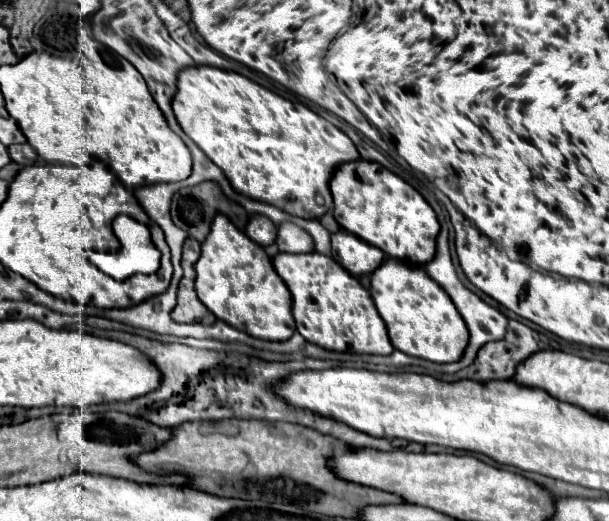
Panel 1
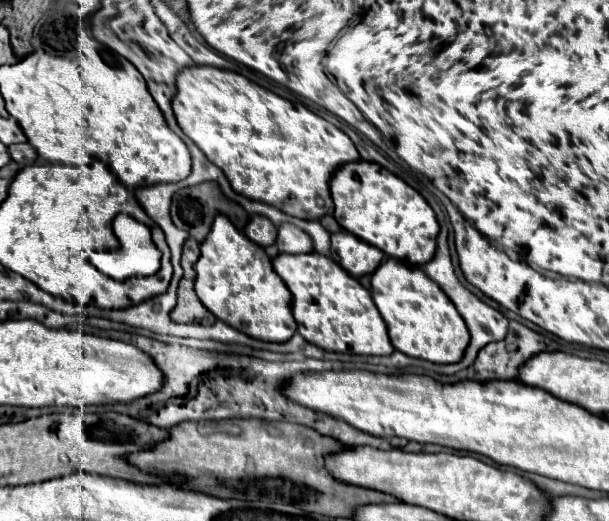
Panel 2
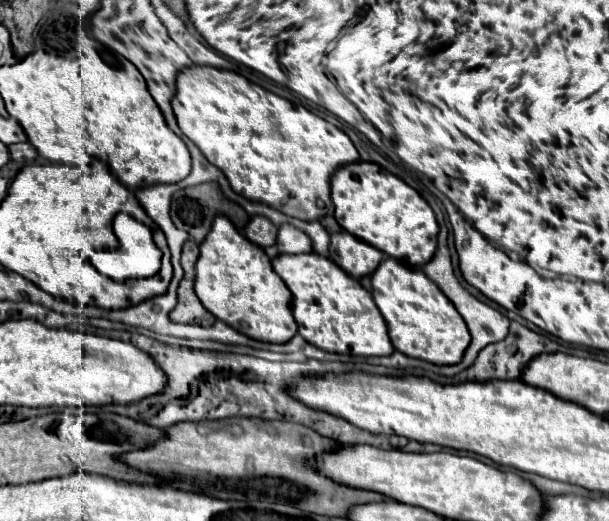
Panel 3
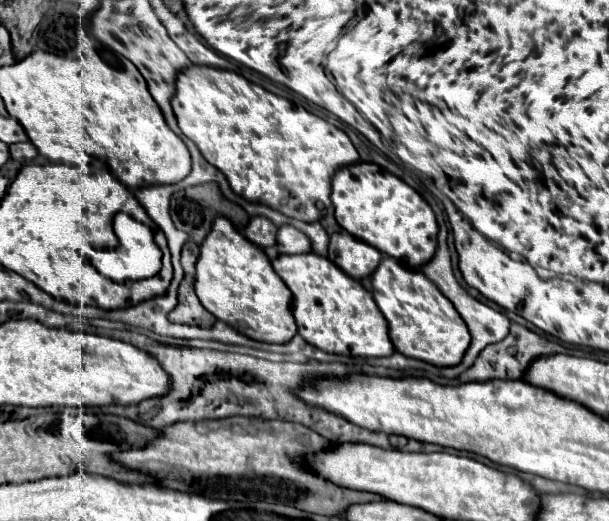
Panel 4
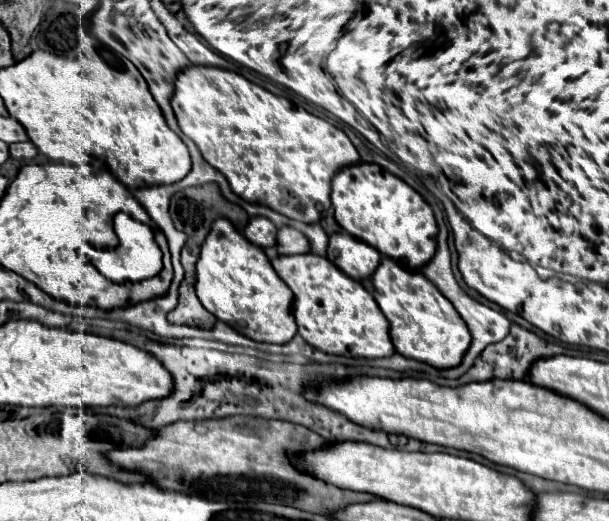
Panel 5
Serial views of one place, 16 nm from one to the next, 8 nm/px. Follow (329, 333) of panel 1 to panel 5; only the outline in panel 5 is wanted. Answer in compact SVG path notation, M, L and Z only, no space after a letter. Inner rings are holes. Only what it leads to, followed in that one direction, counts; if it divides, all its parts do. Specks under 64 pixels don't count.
M318 254L278 256L272 260L276 274L294 292L294 318L298 334L314 348L328 354L384 358L392 356L394 348L388 336L388 320L380 312L372 294L350 276L344 276L328 258Z

